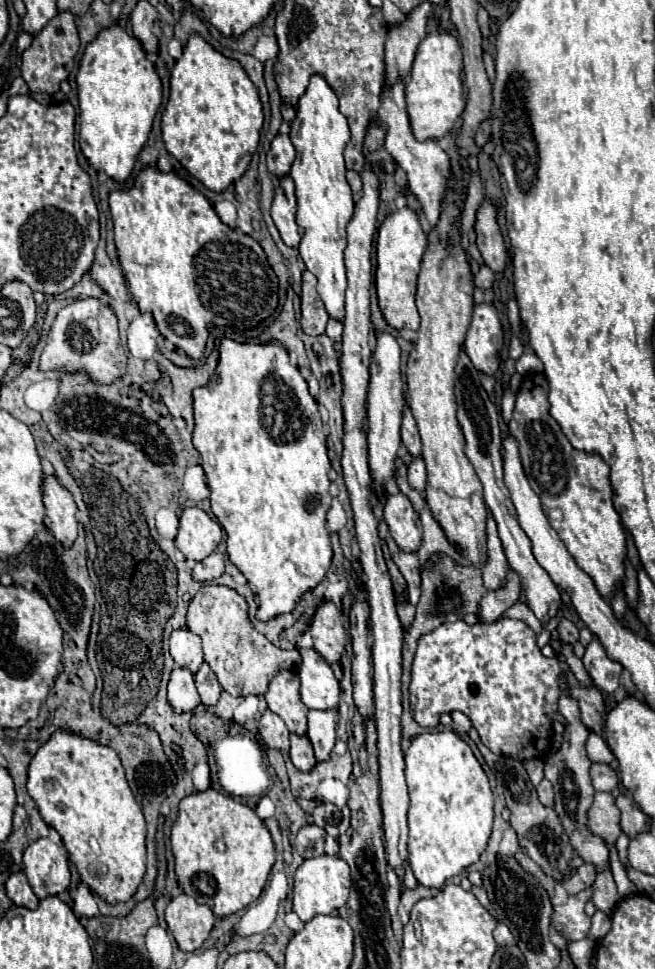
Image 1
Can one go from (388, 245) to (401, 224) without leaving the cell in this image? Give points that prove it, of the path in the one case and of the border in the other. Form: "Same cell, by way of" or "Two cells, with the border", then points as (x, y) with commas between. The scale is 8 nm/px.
Same cell, by way of (400, 238)

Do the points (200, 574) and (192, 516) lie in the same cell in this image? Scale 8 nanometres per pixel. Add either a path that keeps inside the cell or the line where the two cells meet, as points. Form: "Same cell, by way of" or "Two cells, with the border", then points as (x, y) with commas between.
Two cells, with the border (197, 562), (204, 561), (205, 557), (208, 557), (209, 555), (211, 555), (211, 553), (214, 553), (217, 550)

